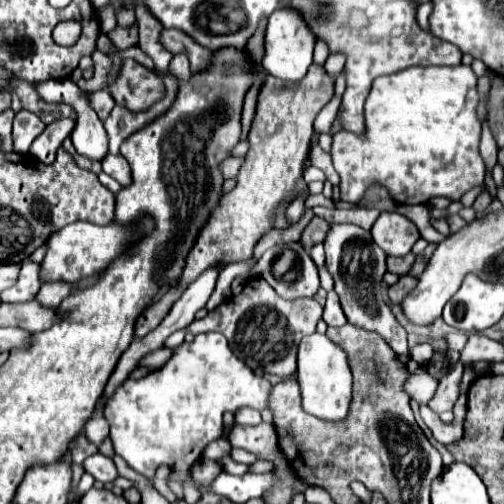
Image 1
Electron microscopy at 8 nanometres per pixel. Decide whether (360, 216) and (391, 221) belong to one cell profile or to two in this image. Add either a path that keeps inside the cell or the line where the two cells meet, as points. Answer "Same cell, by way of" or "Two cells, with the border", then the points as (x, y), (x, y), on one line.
Two cells, with the border (370, 231), (372, 229), (372, 226), (374, 225), (374, 222), (378, 219), (378, 216), (381, 213)

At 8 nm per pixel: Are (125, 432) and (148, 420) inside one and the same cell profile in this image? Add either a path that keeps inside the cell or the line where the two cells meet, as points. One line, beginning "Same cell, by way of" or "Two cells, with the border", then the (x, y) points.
Same cell, by way of (127, 433), (132, 426)

